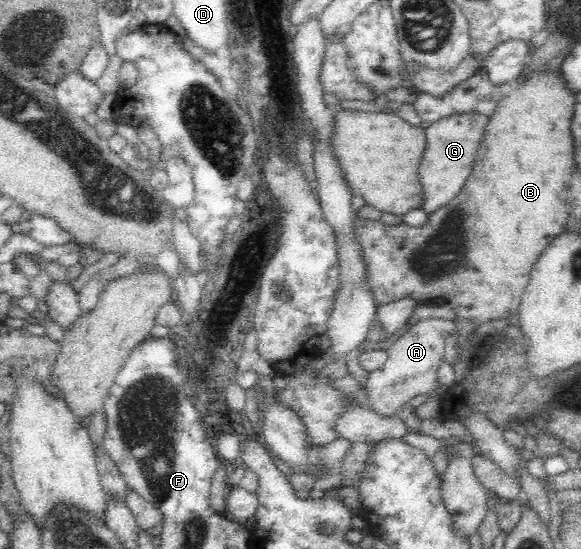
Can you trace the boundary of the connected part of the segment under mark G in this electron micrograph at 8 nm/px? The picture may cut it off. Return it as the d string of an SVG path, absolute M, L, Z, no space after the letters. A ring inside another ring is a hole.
M468 111L438 119L424 129L428 147L419 165L420 181L426 198L421 207L423 212L430 215L438 211L441 206L450 203L461 193L474 169L474 162L487 122L487 115Z

